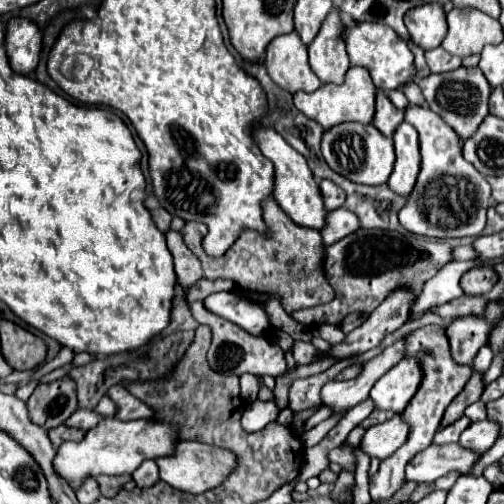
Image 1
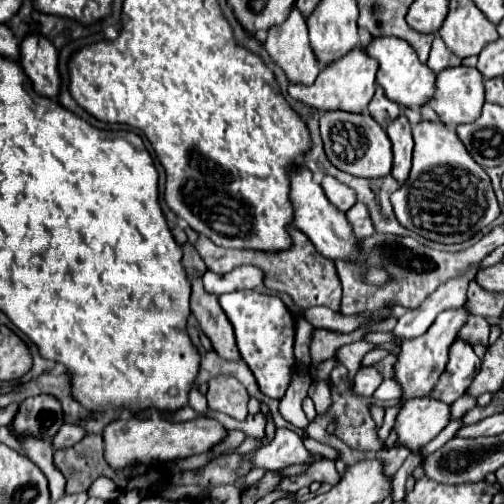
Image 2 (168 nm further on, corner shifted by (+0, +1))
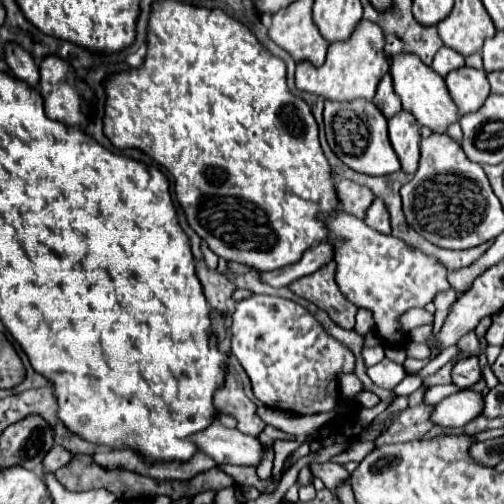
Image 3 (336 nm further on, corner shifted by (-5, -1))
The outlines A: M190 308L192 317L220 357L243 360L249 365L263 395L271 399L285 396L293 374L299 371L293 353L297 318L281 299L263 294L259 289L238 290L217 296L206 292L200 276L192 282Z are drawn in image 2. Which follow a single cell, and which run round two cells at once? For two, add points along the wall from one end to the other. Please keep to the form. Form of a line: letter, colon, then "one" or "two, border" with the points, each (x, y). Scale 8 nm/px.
A: two, border (219, 296), (217, 299), (218, 303), (232, 327), (240, 359)

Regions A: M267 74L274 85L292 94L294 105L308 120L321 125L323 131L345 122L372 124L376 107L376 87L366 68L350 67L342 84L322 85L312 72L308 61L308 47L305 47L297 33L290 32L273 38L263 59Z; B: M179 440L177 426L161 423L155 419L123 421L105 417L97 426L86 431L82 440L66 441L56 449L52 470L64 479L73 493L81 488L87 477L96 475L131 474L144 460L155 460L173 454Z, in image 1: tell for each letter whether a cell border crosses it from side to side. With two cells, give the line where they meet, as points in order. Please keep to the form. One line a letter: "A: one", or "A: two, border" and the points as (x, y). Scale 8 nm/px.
A: two, border (321, 85), (313, 91), (299, 90), (292, 95)
B: one

